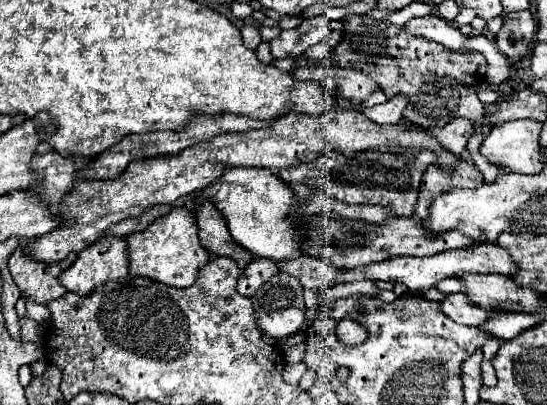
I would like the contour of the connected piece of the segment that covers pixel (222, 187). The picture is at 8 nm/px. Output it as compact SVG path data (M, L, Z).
M226 169L226 173L222 173L218 181L210 183L208 189L192 195L192 211L196 211L202 201L212 201L212 205L216 205L216 209L224 215L234 241L250 253L274 261L302 255L298 225L290 219L290 209L294 205L292 189L282 183L270 169Z

